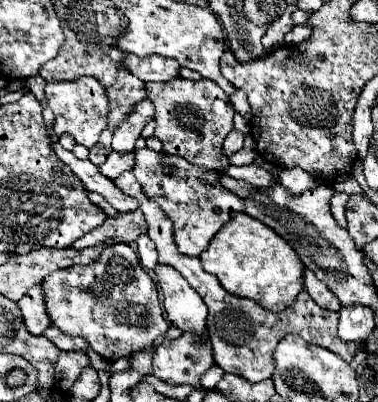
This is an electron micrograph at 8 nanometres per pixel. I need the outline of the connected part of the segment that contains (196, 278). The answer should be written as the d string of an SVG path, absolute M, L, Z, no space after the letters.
M126 171L120 177L116 177L114 185L120 191L124 191L126 195L130 195L132 199L138 199L140 209L142 209L146 223L148 223L148 237L156 243L156 249L158 249L158 263L172 265L190 283L190 287L204 299L204 303L208 307L206 327L208 327L208 335L210 335L210 341L214 347L214 359L216 359L216 365L220 365L226 373L242 375L244 379L248 379L252 383L272 377L274 347L290 333L300 335L304 341L308 341L312 345L320 345L320 347L330 349L336 355L342 355L344 361L352 361L354 353L360 349L360 343L340 341L340 337L336 333L338 313L318 307L306 291L302 291L298 295L298 299L294 301L294 305L282 313L266 311L250 299L240 299L240 297L230 295L228 291L222 289L222 285L218 283L218 279L214 275L210 275L202 269L198 257L182 255L178 251L178 247L174 247L174 223L170 223L170 219L166 219L166 213L158 207L158 203L150 201L150 197L142 191L142 185L138 183L138 179L134 179L132 171Z

